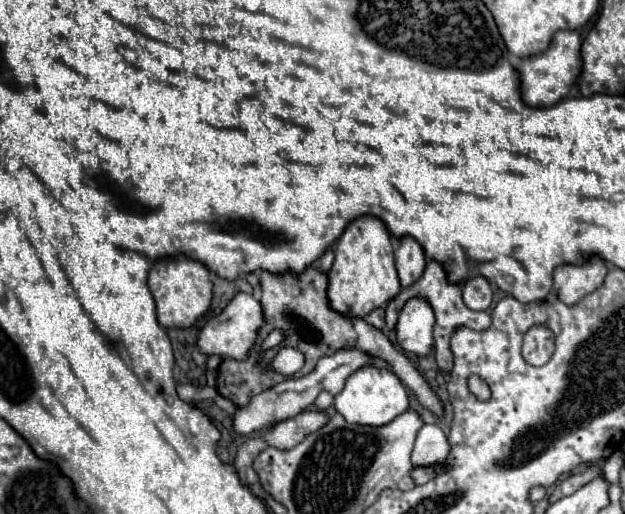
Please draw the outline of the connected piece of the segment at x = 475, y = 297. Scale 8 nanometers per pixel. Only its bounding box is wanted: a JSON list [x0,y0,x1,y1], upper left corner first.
[463,276,493,310]

